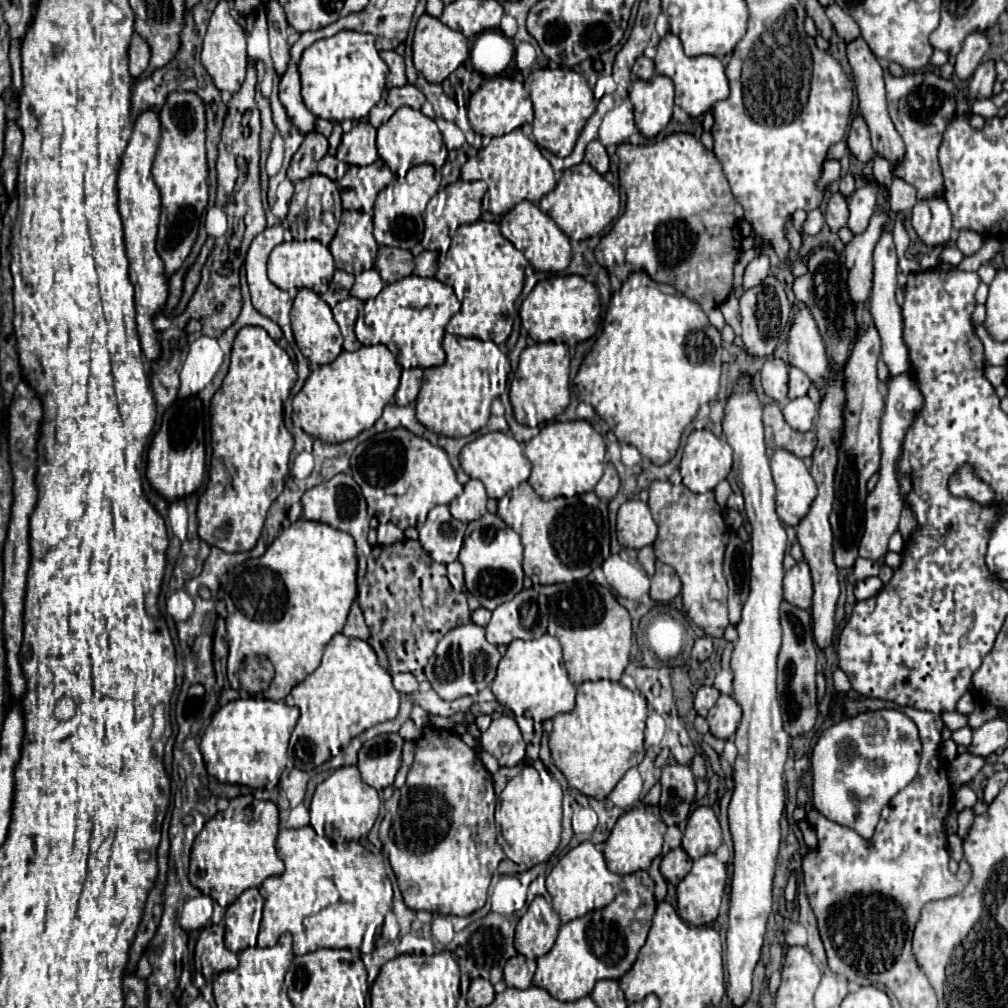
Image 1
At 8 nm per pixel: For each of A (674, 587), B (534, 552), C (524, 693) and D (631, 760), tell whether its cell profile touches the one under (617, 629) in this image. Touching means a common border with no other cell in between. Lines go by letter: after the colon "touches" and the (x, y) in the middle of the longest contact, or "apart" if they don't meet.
A: apart
B: touches (567, 582)
C: touches (562, 655)
D: touches (601, 679)

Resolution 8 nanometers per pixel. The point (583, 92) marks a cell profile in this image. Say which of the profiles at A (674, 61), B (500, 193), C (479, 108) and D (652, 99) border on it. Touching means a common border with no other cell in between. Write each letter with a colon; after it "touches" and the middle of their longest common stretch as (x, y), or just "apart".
A: apart
B: touches (534, 141)
C: touches (531, 104)
D: apart

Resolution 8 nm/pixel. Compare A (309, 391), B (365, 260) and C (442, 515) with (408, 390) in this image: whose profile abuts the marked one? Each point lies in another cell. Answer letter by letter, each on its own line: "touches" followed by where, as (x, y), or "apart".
A: touches (398, 385)
B: apart
C: apart

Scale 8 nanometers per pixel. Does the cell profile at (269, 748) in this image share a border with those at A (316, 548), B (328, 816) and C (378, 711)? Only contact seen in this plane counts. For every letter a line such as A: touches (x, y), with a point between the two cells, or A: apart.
A: touches (271, 699)
B: apart
C: touches (298, 716)

